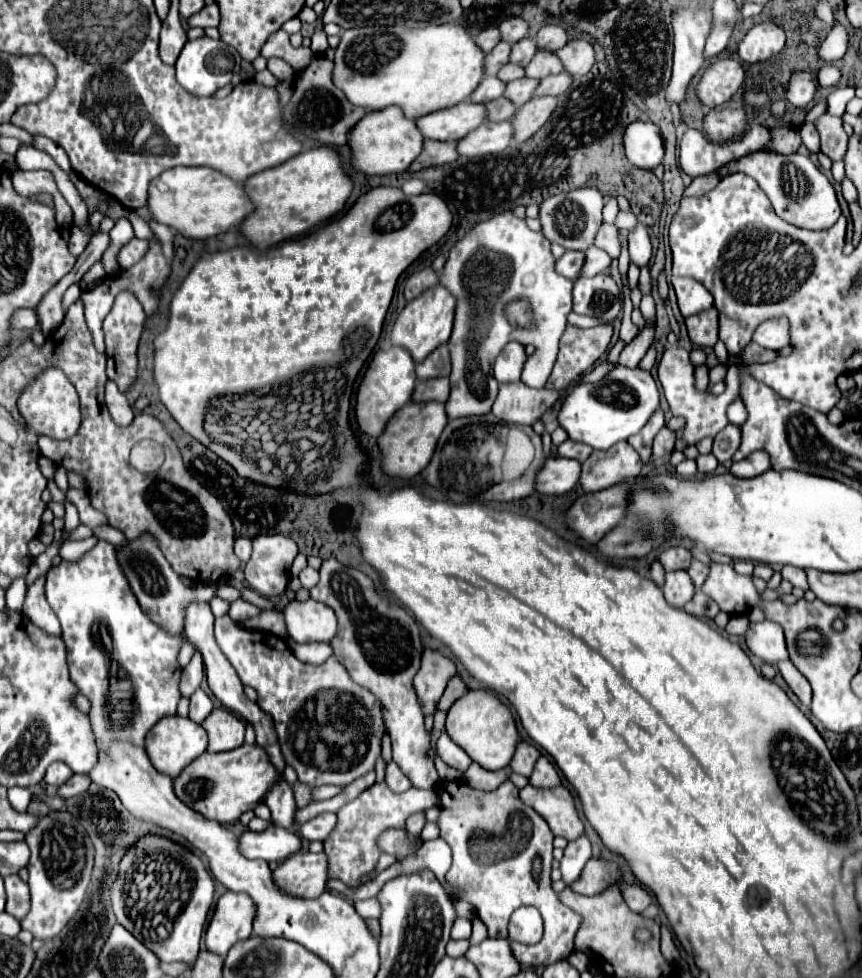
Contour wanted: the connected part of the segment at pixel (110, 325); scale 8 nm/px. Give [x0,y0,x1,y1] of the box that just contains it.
[103,289,145,393]

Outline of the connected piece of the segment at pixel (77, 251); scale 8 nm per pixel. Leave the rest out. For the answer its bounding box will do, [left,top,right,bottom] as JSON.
[69,225,91,257]

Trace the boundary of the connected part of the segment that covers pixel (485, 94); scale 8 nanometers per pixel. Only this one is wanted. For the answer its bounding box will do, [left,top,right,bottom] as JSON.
[471,77,507,103]

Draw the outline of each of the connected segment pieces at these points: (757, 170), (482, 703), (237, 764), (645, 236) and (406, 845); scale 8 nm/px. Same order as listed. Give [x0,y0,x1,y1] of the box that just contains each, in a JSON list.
[[719,151,841,231],[445,691,519,771],[173,743,281,825],[627,223,651,267],[381,831,421,859]]

